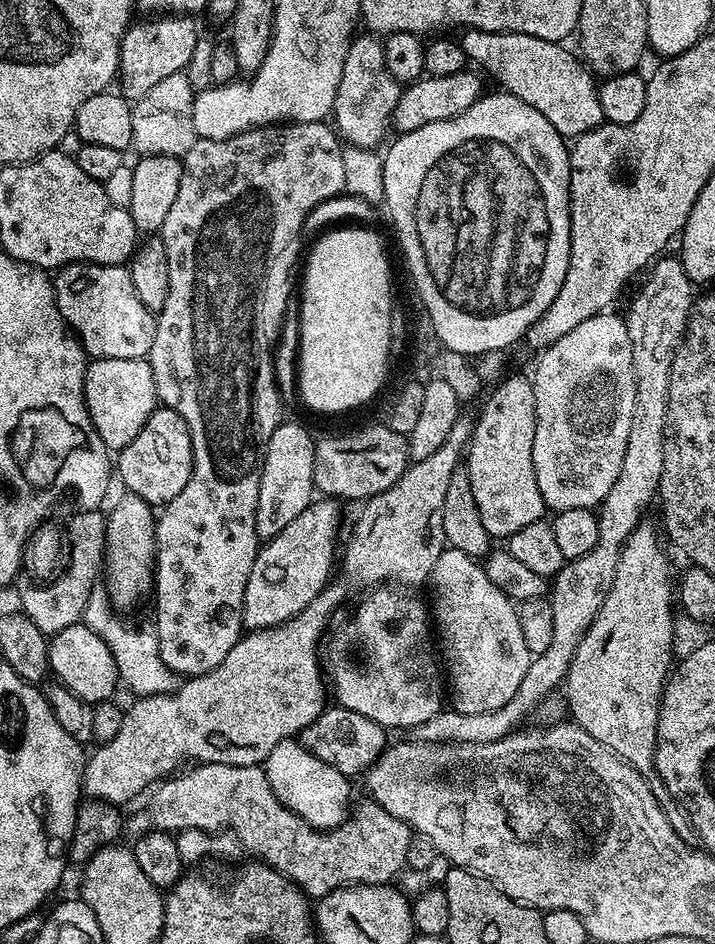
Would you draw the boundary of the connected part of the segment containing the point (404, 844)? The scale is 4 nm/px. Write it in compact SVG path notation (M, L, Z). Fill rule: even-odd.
M196 764L184 771L165 779L151 793L151 796L153 795L152 820L156 824L152 824L151 818L146 813L140 812L129 824L127 821L127 831L129 828L130 831L136 832L135 834L144 834L153 825L169 834L184 832L188 828L197 828L213 834L221 830L233 831L241 839L244 851L249 857L268 865L275 872L281 872L309 898L319 898L353 884L388 884L391 876L399 877L405 867L404 859L407 858L408 847L412 844L413 829L391 816L380 804L367 802L368 804L358 805L357 803L354 811L340 827L317 830L278 802L274 790L270 790L270 782L266 778L263 767Z

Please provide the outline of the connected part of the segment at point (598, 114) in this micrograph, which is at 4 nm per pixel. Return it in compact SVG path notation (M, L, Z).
M477 28L461 31L458 39L466 58L473 65L481 64L500 83L497 85L503 91L526 102L526 106L534 106L534 110L538 110L538 114L542 114L542 118L546 118L546 122L550 122L550 126L554 126L554 130L558 130L560 136L575 138L586 134L591 128L600 127L604 120L604 111L600 105L600 89L597 81L587 63L581 62L575 51L567 52L563 43L534 38L530 34L487 32Z

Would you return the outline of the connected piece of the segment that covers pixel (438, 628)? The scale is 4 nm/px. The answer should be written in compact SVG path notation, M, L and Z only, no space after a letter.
M445 547L430 577L436 587L434 628L446 669L450 704L462 714L498 710L518 694L518 685L534 659L526 650L517 605L484 573L483 567L462 550Z

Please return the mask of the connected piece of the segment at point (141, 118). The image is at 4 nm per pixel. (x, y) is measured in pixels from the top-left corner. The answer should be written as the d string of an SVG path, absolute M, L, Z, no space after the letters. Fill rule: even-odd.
M183 71L170 74L170 78L162 78L162 82L157 82L152 89L146 90L144 97L132 104L132 121L134 122L132 148L135 151L138 150L137 153L140 156L175 156L183 158L190 150L190 146L194 146L198 139L194 130L194 118L192 117L195 101L196 98L190 82Z

